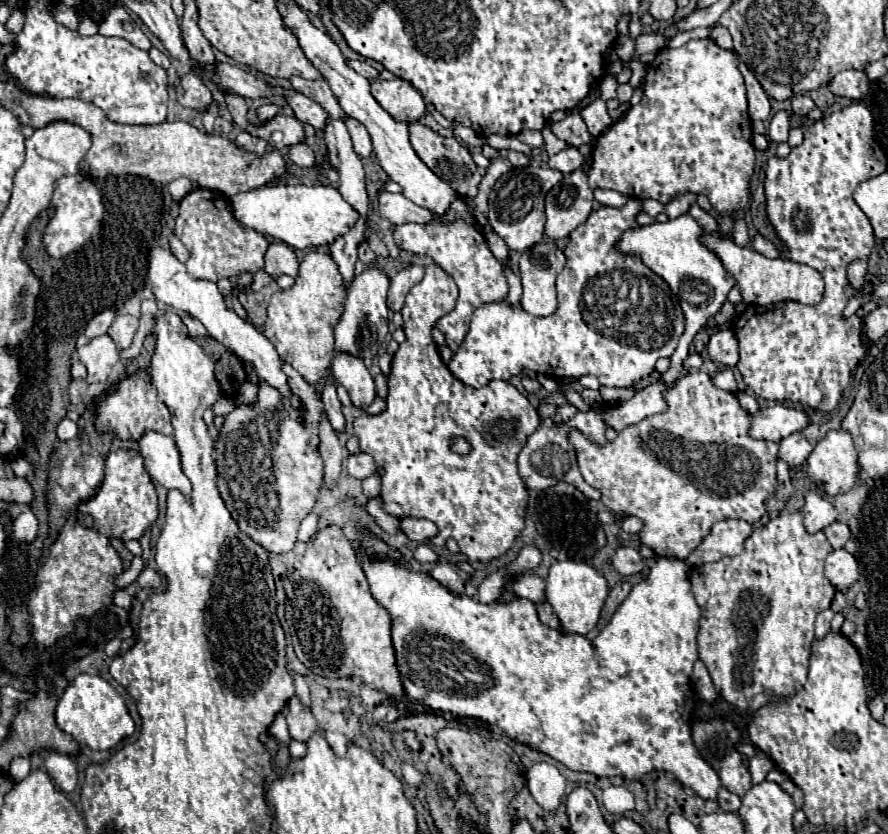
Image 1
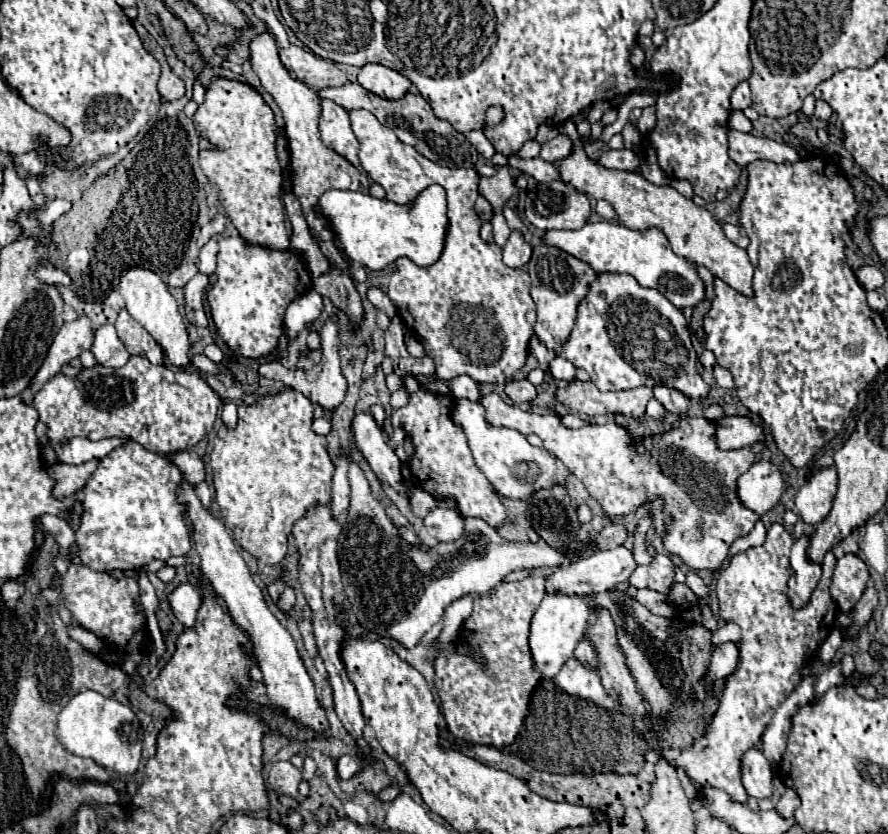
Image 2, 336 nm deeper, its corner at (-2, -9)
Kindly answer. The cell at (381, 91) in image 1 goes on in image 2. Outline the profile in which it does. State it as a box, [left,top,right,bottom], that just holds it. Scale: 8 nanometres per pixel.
[358,63,412,101]

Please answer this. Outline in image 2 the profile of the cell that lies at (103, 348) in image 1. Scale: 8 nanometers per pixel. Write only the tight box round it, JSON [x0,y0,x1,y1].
[90,325,130,369]

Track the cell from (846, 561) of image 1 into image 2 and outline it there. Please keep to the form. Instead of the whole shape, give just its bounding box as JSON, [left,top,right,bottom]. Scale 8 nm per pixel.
[830,555,868,611]

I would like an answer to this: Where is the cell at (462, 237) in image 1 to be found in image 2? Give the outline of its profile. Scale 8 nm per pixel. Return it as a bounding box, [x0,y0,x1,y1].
[350,113,536,383]

